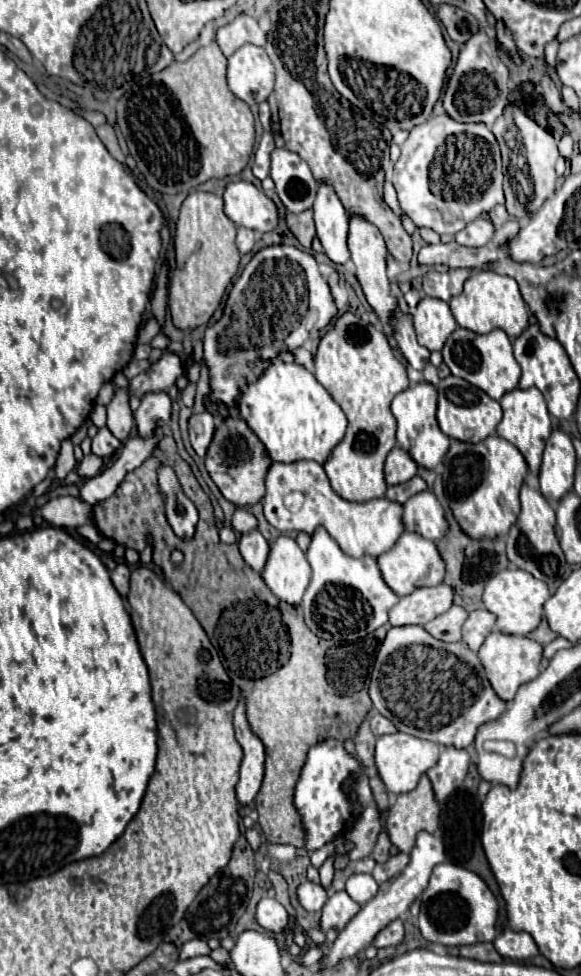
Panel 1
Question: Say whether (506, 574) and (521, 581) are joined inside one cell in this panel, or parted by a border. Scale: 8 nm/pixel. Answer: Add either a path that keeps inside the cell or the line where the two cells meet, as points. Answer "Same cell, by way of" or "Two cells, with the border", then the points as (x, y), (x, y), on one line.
Same cell, by way of (519, 577)

